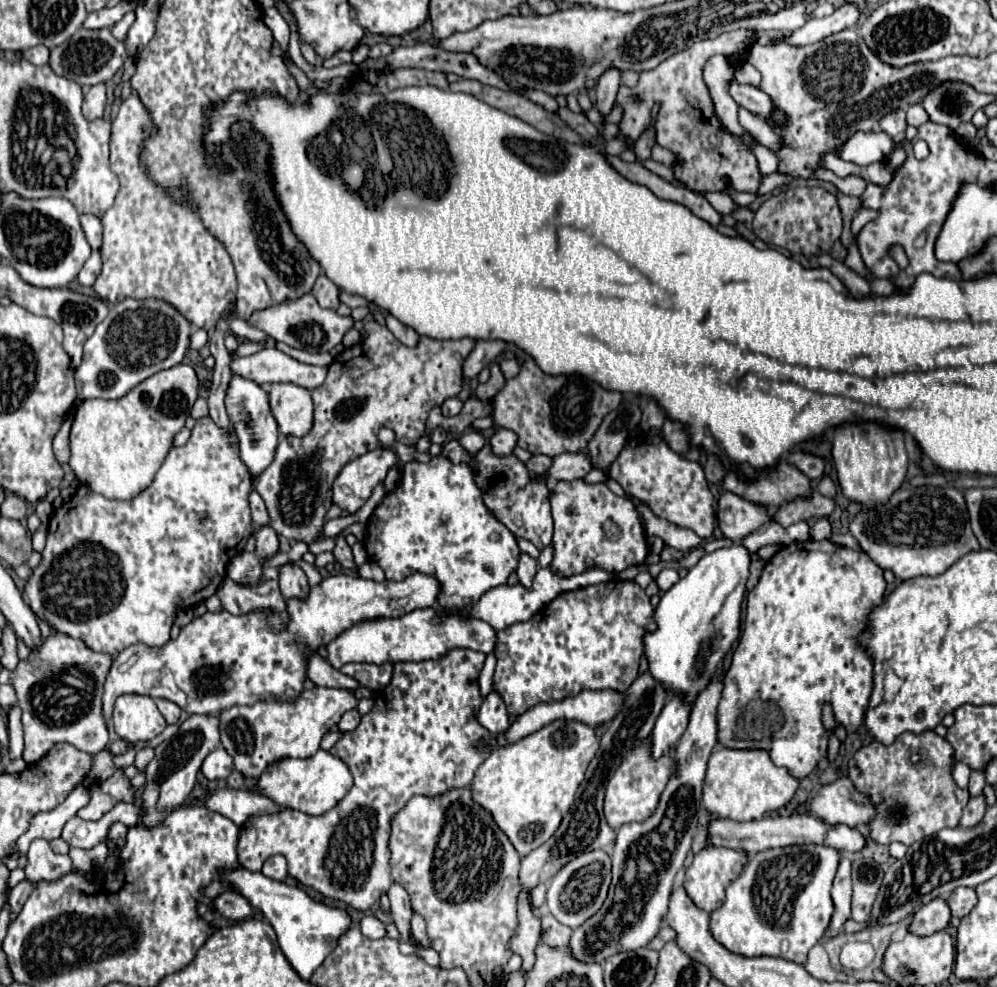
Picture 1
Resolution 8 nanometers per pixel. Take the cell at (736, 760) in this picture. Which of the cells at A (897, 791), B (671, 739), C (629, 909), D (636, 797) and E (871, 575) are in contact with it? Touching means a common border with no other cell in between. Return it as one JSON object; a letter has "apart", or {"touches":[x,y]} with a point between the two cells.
{"A":"apart","B":"apart","C":{"touches":[704,778]},"D":"apart","E":{"touches":[768,755]}}

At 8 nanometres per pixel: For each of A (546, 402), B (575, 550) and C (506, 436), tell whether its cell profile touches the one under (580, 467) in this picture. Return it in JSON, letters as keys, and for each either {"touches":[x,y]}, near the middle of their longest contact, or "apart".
{"A":{"touches":[566,451]},"B":{"touches":[569,480]},"C":"apart"}

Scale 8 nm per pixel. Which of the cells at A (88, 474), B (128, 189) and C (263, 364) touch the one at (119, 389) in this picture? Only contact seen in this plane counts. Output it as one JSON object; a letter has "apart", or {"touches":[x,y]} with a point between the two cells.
{"A":{"touches":[134,386]},"B":{"touches":[160,299]},"C":"apart"}

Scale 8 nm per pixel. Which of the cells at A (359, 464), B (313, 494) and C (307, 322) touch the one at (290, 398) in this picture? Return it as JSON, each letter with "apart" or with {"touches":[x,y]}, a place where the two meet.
{"A":"apart","B":{"touches":[312,422]},"C":"apart"}

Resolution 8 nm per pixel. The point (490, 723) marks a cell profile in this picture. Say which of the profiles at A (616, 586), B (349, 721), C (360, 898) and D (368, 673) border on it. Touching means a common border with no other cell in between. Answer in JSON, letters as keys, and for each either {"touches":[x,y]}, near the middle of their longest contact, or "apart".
{"A":{"touches":[502,701]},"B":"apart","C":{"touches":[480,723]},"D":"apart"}

